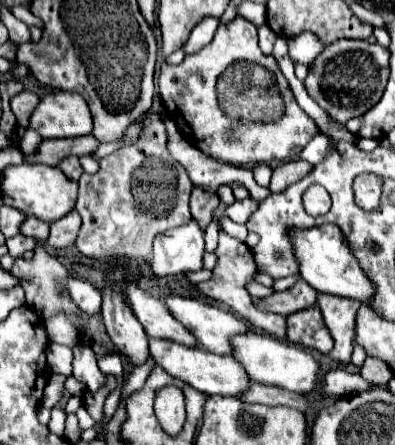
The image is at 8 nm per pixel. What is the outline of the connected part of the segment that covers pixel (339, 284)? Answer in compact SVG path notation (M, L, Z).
M325 223L321 227L311 227L311 229L295 229L291 233L293 245L299 257L301 265L301 277L315 287L321 293L331 293L339 297L349 297L357 299L361 303L367 303L375 297L375 285L369 281L365 271L361 269L359 261L351 253L341 229L333 223Z

